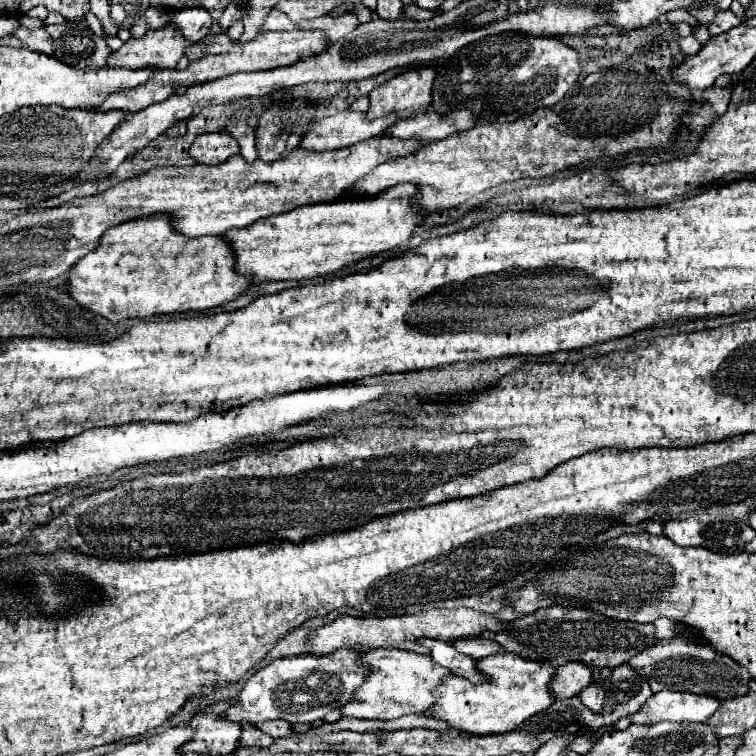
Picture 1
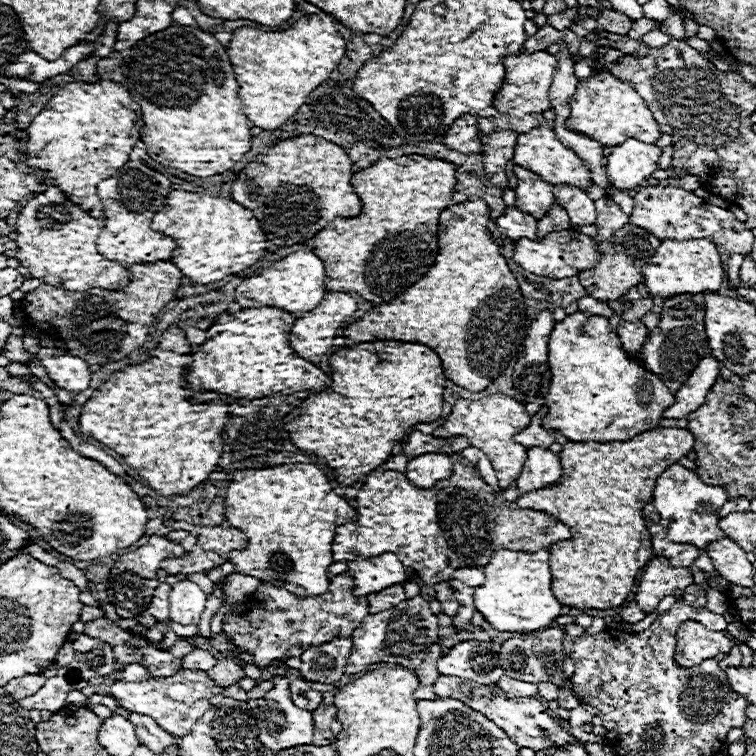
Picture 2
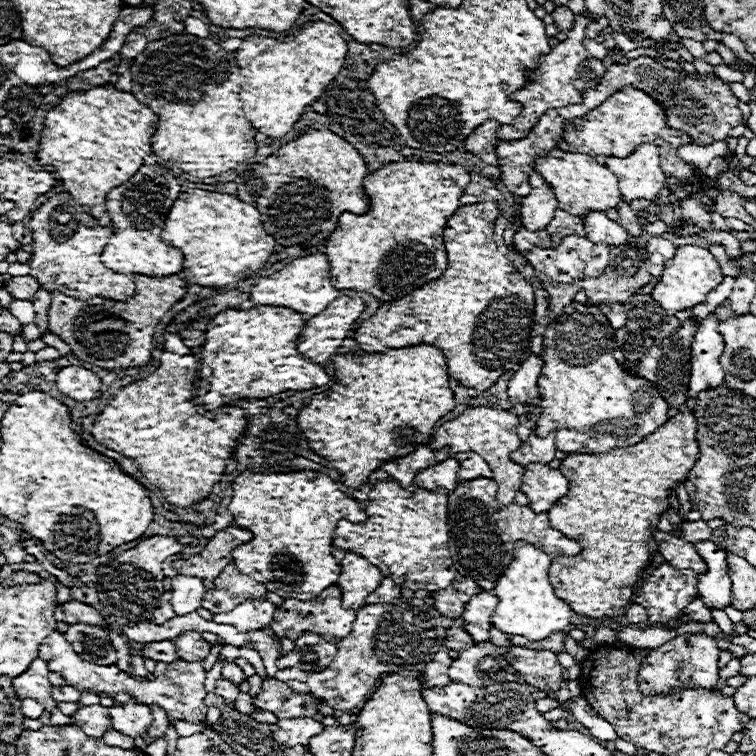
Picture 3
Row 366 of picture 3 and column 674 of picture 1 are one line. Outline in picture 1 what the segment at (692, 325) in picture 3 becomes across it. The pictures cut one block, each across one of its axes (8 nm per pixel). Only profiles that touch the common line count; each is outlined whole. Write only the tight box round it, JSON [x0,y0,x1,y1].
[628,636,750,700]

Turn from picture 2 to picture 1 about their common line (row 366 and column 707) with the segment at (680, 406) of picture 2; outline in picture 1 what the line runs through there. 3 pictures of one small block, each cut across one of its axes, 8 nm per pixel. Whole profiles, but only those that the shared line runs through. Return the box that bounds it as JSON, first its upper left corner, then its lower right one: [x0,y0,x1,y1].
[632,690,722,722]

